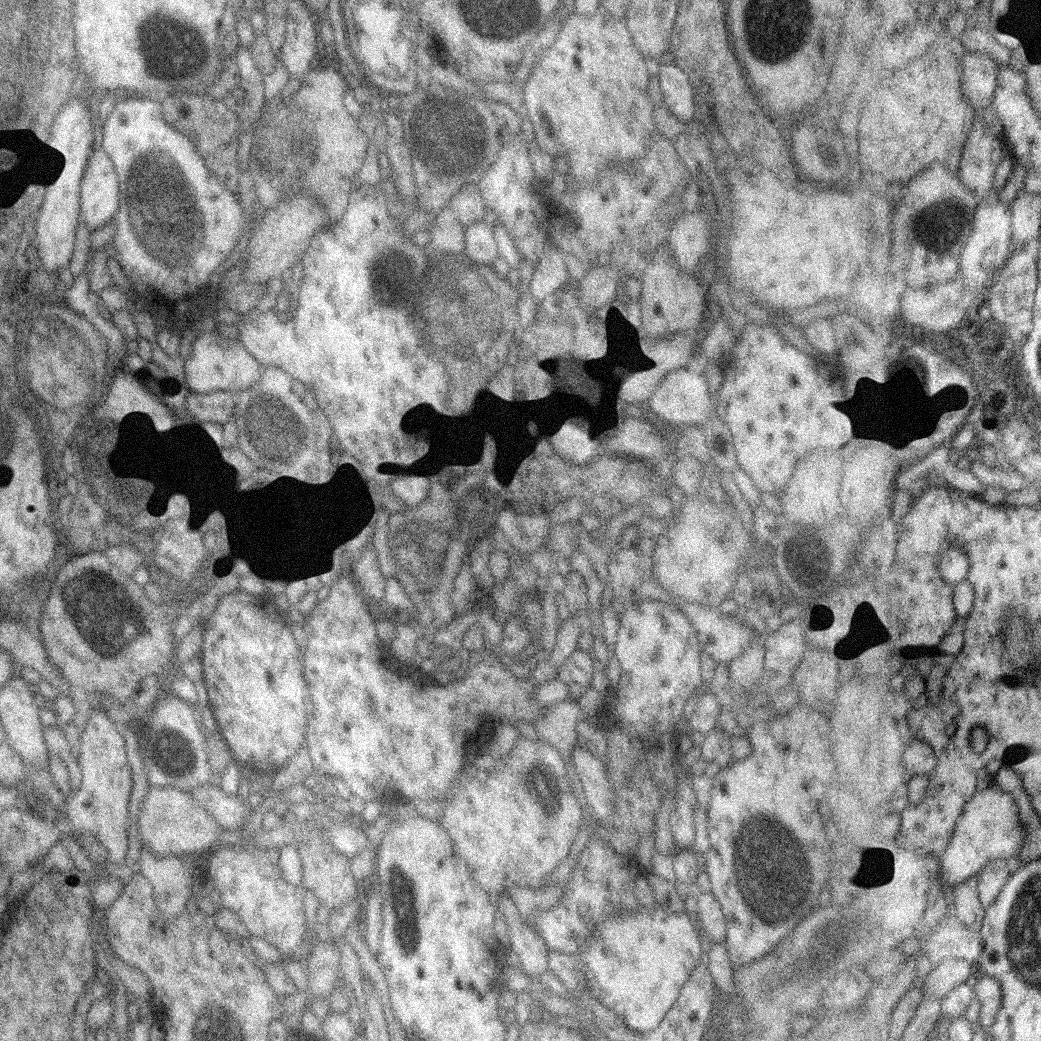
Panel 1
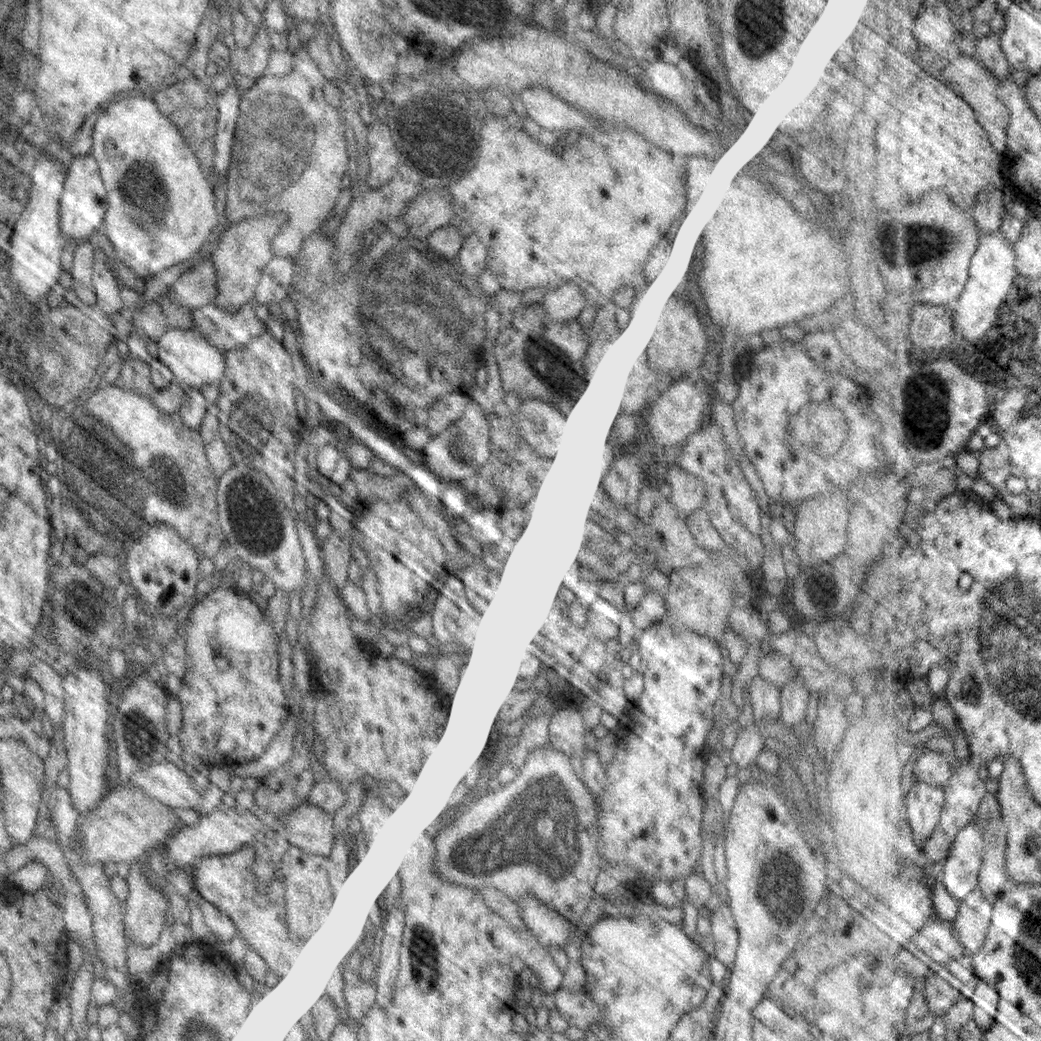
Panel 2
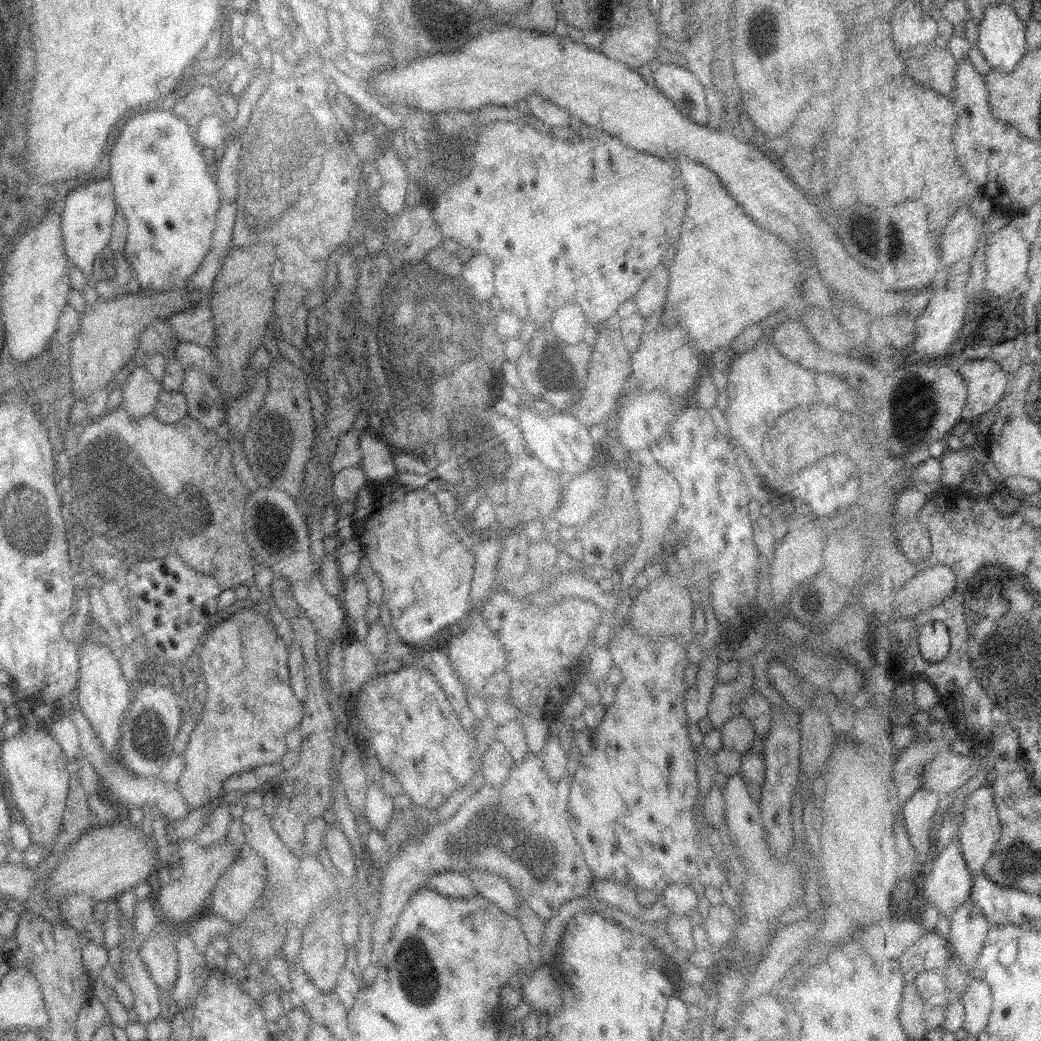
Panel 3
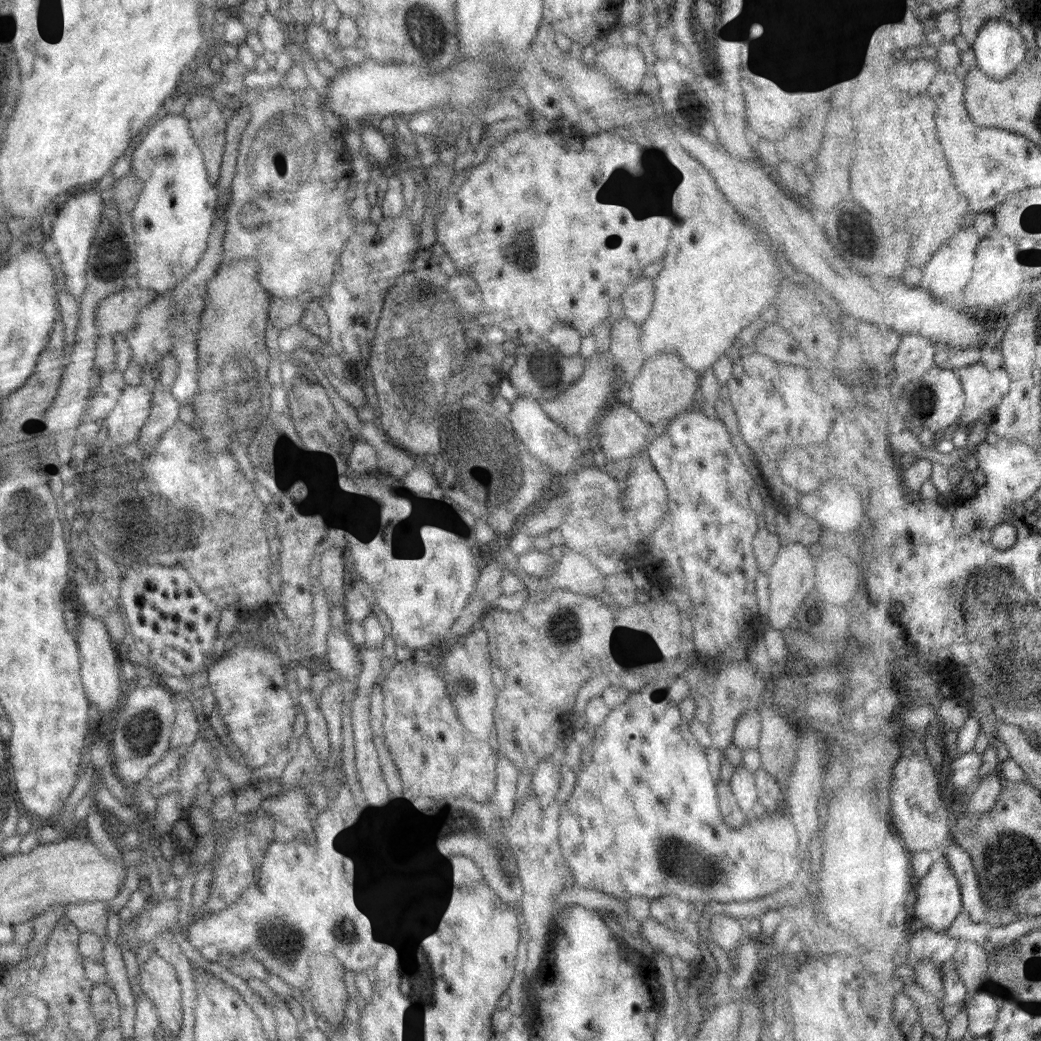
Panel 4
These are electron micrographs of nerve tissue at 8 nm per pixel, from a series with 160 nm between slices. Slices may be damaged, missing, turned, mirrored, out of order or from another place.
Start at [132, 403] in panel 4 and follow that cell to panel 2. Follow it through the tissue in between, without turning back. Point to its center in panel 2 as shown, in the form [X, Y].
[132, 376]

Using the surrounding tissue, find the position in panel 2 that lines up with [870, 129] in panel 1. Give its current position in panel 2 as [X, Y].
[887, 138]

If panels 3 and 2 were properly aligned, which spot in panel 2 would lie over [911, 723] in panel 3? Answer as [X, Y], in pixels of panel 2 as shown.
[915, 725]

